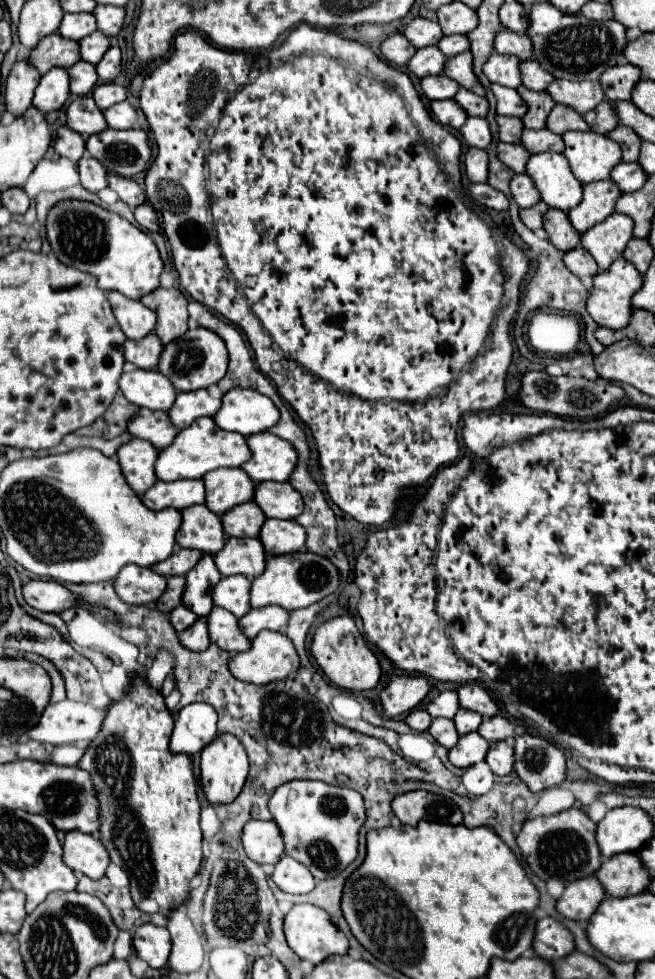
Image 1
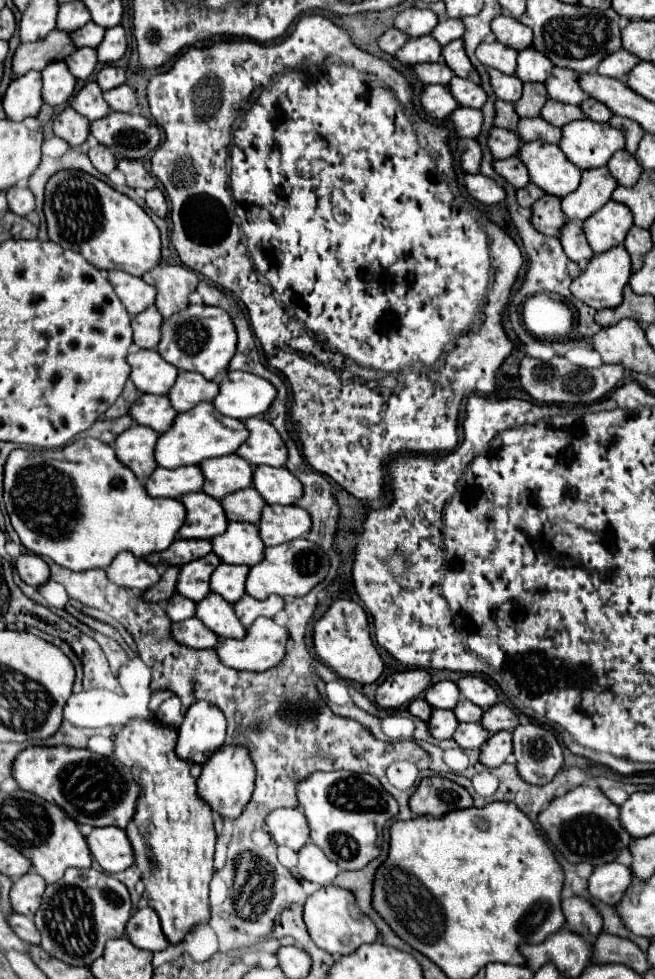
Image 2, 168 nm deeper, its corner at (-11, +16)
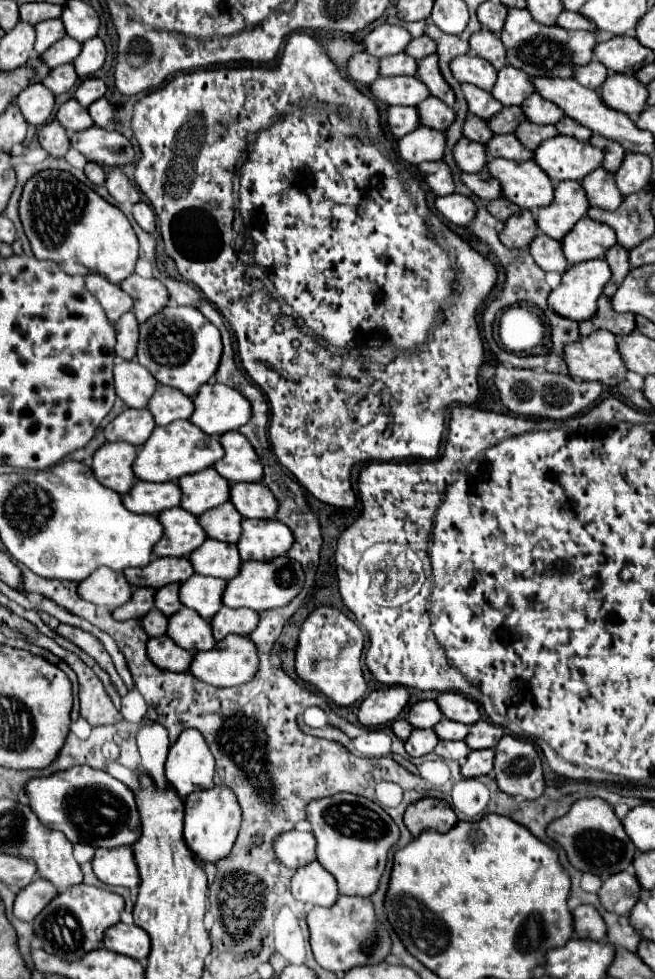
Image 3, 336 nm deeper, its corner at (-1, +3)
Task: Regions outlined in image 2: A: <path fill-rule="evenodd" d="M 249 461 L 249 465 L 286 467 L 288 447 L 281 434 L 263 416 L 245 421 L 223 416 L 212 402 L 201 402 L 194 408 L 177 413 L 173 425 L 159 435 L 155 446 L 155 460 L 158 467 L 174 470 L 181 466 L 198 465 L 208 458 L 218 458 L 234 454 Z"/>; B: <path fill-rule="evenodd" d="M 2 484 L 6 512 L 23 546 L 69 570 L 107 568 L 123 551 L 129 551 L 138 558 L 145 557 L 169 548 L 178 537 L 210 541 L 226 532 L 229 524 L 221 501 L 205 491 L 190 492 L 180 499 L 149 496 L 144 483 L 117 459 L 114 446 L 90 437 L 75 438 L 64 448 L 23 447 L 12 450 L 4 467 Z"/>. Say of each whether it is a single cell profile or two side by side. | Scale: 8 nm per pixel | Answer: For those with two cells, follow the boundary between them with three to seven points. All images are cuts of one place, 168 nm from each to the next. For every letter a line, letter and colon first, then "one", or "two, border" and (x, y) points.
A: two, border (244, 421), (249, 435), (236, 450), (236, 453)
B: two, border (180, 499), (184, 505), (185, 517), (177, 532), (178, 536)

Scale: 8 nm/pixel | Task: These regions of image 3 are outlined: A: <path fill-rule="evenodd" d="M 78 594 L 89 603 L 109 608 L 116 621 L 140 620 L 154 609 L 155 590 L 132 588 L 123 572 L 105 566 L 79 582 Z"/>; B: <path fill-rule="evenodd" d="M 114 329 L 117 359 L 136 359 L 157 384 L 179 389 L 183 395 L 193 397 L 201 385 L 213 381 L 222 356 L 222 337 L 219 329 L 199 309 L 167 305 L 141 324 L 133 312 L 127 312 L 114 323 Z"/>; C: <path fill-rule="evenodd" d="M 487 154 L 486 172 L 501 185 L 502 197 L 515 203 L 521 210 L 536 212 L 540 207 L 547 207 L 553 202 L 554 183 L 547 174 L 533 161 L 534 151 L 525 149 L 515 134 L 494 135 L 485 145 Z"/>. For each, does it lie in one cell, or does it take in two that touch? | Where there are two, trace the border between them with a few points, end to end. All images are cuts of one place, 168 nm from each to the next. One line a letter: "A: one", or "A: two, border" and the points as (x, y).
A: two, border (132, 588), (130, 599), (111, 610)
B: two, border (138, 324), (137, 341), (135, 358)
C: two, border (488, 159), (491, 157), (501, 157), (517, 161), (532, 160)

